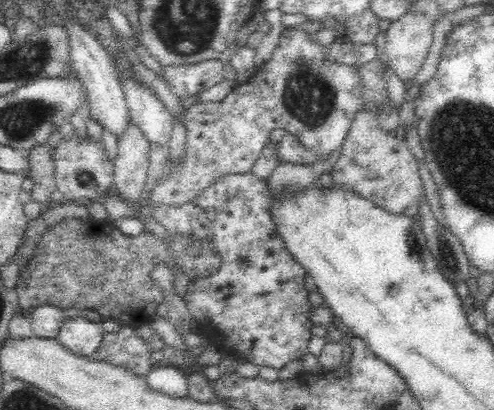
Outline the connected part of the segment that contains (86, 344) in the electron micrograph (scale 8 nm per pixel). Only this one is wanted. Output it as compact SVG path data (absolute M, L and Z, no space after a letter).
M86 318L67 319L58 334L58 343L78 356L90 357L104 340L105 332L101 323Z

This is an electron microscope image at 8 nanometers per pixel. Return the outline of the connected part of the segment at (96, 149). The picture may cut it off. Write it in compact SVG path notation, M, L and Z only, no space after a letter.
M74 132L71 139L60 138L54 148L52 160L55 166L54 180L64 200L88 203L113 190L114 163L109 160L107 152L103 149L103 140L94 142L87 135L86 139L79 141Z

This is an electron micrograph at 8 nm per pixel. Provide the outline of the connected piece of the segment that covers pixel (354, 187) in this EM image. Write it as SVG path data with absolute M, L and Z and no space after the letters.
M363 104L358 109L341 144L339 159L330 170L333 182L392 214L414 217L418 212L420 198L425 196L424 184L418 173L419 162L401 134L383 131L379 119L380 114L371 114L364 109Z

